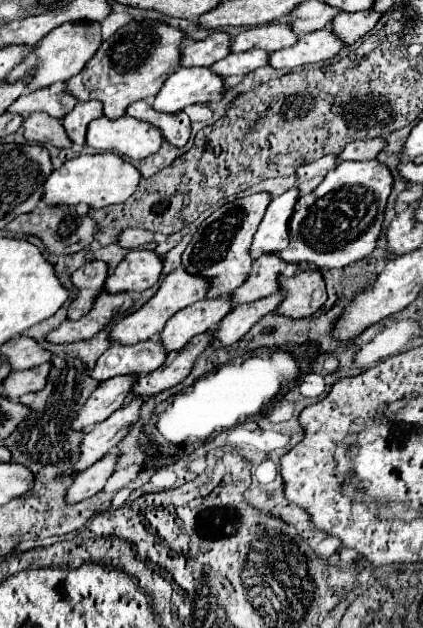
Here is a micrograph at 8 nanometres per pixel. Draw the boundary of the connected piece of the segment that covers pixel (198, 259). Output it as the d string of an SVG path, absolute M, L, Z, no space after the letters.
M256 193L230 201L218 207L208 219L204 219L192 235L188 247L182 253L182 267L186 273L200 275L210 281L206 299L216 299L226 293L230 295L230 291L234 291L238 285L242 285L242 281L246 281L246 275L252 265L250 241L254 237L254 229L258 229L258 221L262 221L264 217L268 203L268 193Z

